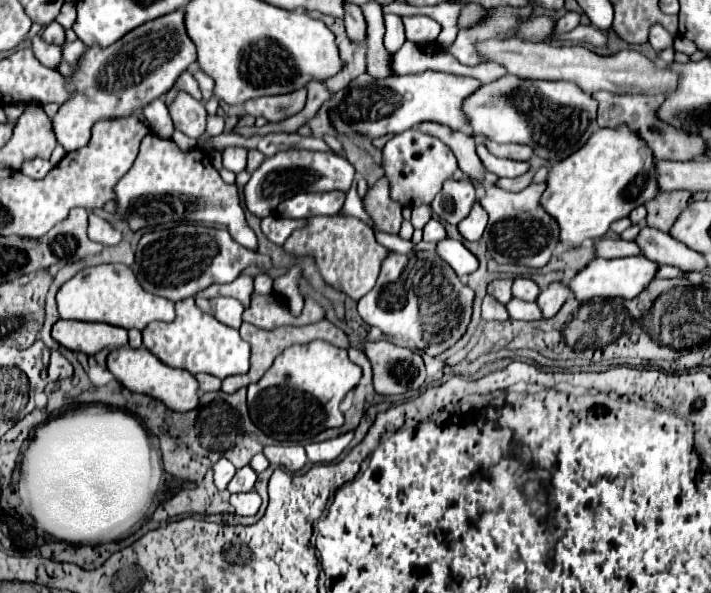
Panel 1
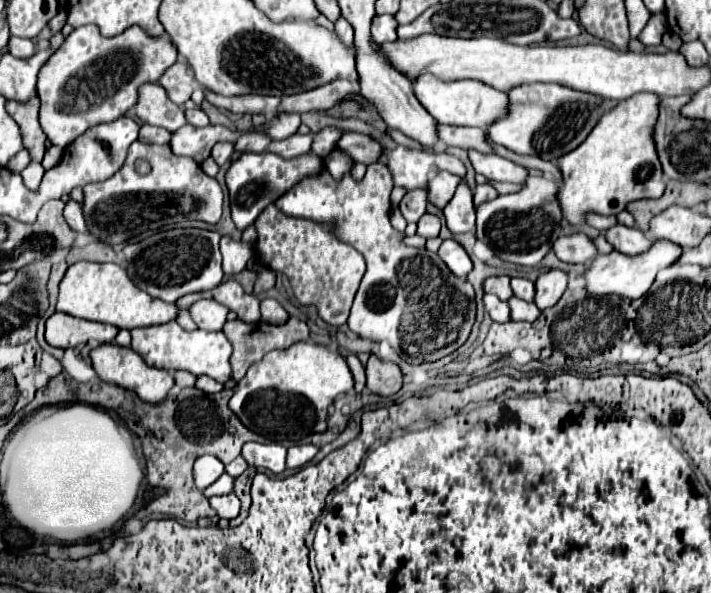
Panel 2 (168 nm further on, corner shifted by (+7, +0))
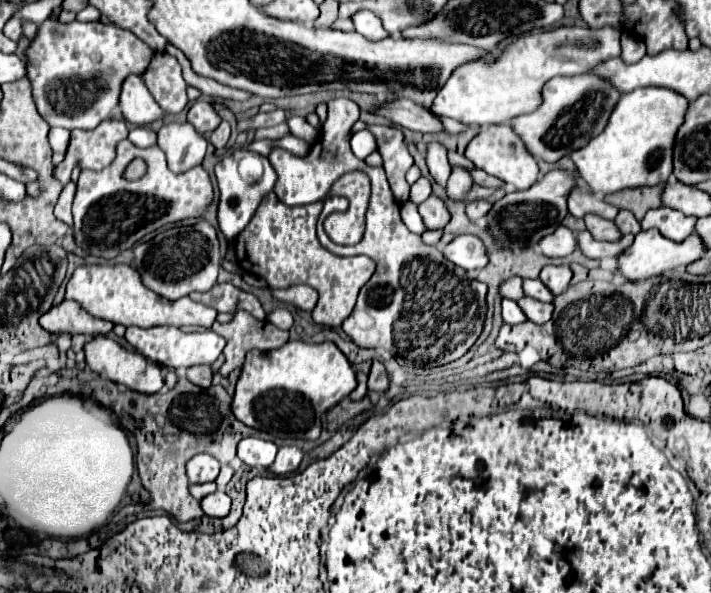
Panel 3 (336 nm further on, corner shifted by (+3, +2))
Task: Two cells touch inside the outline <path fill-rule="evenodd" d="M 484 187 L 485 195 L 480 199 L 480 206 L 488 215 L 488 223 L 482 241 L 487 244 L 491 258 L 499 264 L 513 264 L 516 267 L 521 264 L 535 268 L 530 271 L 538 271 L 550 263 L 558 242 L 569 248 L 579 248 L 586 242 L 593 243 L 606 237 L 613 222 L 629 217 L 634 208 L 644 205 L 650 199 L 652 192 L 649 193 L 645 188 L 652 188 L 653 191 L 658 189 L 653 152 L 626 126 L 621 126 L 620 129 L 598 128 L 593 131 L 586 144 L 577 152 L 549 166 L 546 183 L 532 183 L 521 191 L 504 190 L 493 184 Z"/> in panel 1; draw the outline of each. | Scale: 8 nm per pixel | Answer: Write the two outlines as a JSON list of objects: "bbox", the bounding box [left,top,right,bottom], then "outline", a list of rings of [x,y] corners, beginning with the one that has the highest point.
[{"bbox":[540,126,658,248],"outline":[[[621,126],[620,129],[598,128],[577,152],[549,166],[546,189],[541,196],[540,206],[557,222],[560,230],[558,242],[569,248],[579,248],[586,242],[593,243],[606,237],[613,222],[629,217],[634,208],[644,205],[652,196],[652,192],[649,193],[645,188],[652,188],[653,191],[658,189],[654,154],[650,148],[626,126]]]},{"bbox":[480,183,559,271],"outline":[[[546,183],[530,184],[527,188],[521,191],[504,190],[498,185],[489,185],[485,187],[485,195],[480,199],[480,206],[488,215],[488,223],[483,233],[482,241],[485,242],[489,254],[493,260],[497,260],[499,264],[513,264],[516,267],[529,266],[535,268],[530,271],[538,271],[550,263],[552,253],[558,245],[559,233],[558,224],[554,222],[549,214],[546,214],[540,206],[540,199],[545,192]]]}]

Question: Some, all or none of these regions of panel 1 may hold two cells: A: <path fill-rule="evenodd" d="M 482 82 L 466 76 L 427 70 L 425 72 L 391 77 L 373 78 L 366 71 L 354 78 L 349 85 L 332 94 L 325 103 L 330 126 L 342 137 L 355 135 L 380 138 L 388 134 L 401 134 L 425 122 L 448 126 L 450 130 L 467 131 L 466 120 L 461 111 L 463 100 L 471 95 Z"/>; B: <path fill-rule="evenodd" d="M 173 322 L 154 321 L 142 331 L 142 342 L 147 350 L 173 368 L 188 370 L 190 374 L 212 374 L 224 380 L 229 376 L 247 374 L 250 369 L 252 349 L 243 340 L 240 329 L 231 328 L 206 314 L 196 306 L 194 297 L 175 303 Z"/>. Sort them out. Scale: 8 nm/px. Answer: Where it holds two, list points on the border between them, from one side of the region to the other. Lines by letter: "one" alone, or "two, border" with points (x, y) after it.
A: one
B: one

